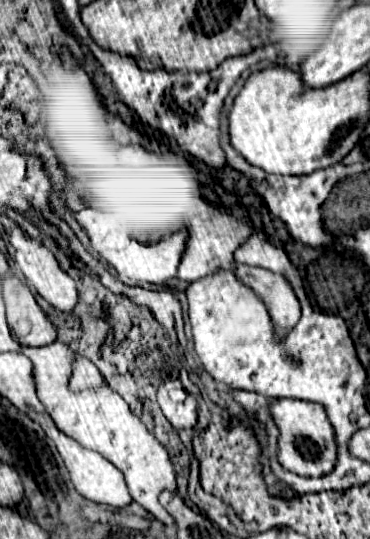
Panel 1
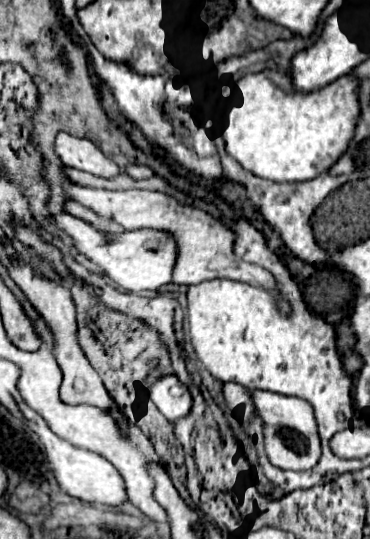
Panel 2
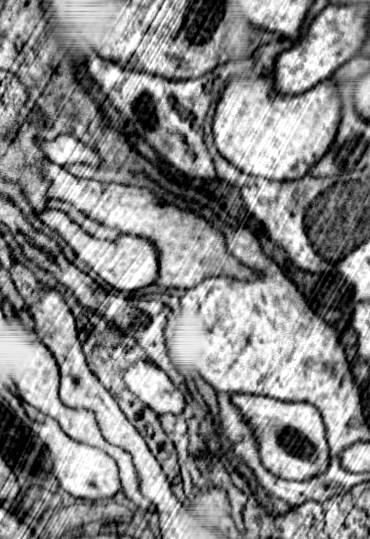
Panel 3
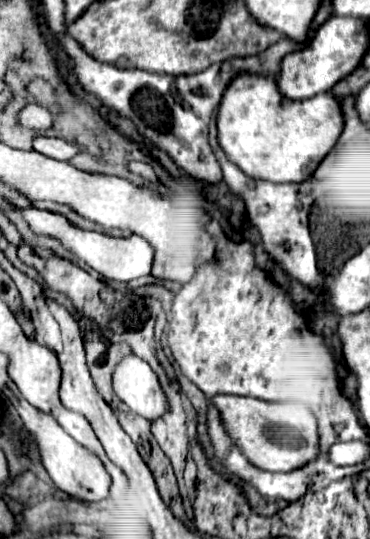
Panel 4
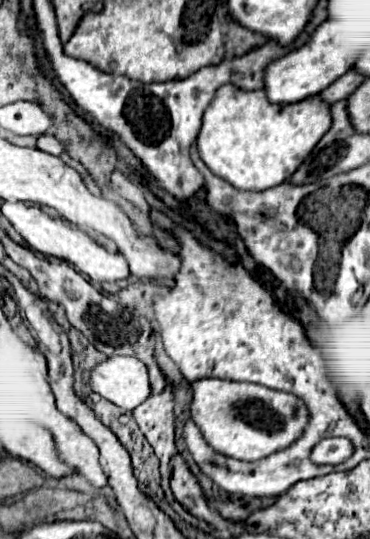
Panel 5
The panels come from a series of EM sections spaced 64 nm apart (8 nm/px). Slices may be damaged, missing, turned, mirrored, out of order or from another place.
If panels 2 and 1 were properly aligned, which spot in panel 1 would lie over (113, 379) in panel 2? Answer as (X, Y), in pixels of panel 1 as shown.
(115, 377)

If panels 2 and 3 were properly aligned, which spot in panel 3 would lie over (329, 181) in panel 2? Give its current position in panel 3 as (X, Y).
(323, 178)

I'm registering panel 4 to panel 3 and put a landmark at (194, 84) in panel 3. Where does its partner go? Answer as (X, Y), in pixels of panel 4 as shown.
(201, 77)

